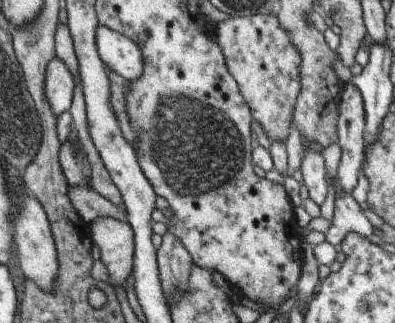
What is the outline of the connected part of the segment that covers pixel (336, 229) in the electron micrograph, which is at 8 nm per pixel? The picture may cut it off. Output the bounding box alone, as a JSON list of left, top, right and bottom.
[324,178,373,247]

